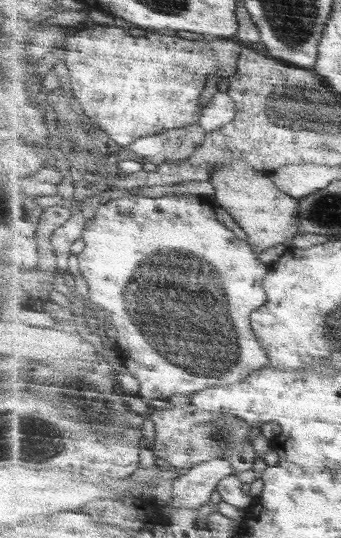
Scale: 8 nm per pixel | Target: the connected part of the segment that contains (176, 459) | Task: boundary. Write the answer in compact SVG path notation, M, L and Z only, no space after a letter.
M191 403L150 412L155 423L156 440L152 450L178 469L191 469L212 459L228 459L236 471L251 471L260 455L251 444L253 425L240 417L218 411L199 410Z

